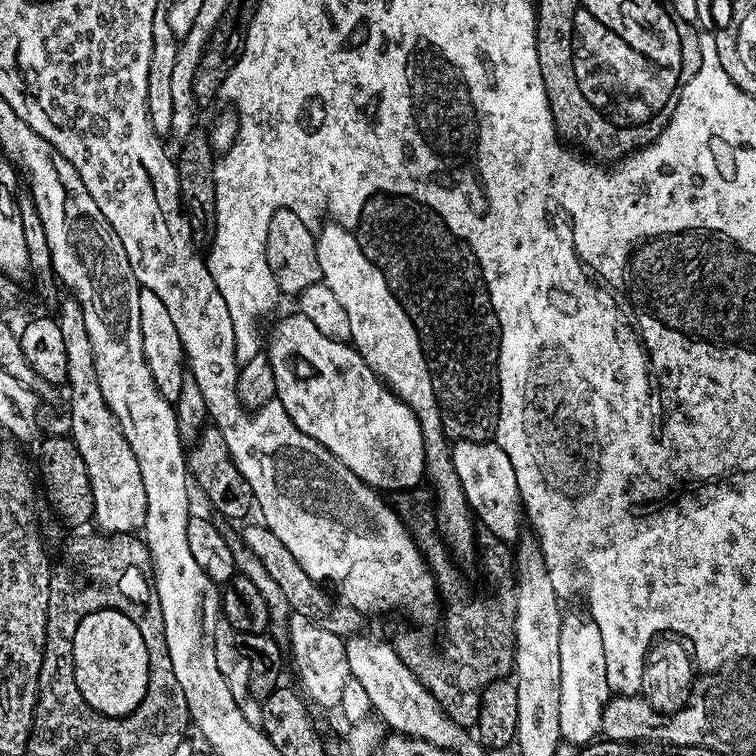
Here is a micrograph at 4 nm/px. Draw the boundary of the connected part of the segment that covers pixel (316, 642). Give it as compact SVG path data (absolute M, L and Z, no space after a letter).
M296 612L289 615L286 631L288 631L288 642L292 646L303 693L311 703L316 702L322 708L337 709L341 702L342 691L345 690L345 684L351 679L349 662L346 661L345 639L320 628Z

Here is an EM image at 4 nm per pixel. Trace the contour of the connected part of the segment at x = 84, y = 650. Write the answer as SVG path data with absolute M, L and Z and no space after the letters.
M102 609L82 618L72 639L75 685L82 698L102 716L120 719L142 702L149 685L149 651L144 632L118 609Z

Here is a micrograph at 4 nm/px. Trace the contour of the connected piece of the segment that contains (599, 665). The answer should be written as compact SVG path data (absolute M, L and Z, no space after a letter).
M565 611L561 618L559 639L561 662L560 739L565 745L587 746L601 735L603 710L610 699L606 682L606 654L602 650L602 636L587 611Z

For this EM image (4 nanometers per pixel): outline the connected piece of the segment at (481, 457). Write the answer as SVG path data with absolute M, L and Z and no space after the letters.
M457 440L451 445L450 451L452 465L458 474L458 482L462 482L462 490L466 494L468 507L472 509L475 519L481 525L484 523L483 527L493 532L501 542L515 541L521 535L519 532L520 520L522 524L522 505L514 466L510 466L506 450L502 450L494 442Z

